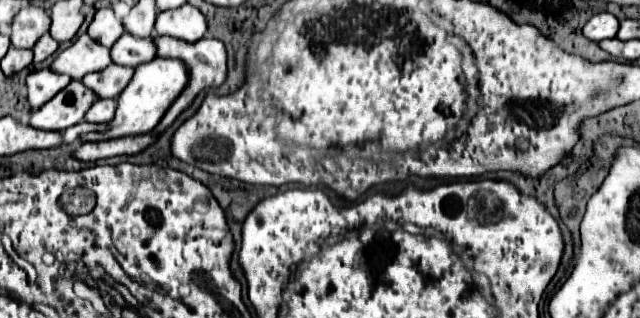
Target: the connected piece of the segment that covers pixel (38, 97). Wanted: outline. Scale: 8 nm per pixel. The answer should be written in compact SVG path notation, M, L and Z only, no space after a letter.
M38 70L32 72L26 78L26 86L28 86L28 104L32 106L32 110L38 110L42 104L46 104L48 100L52 100L62 88L66 88L70 84L70 76L66 74L54 74L50 70Z

